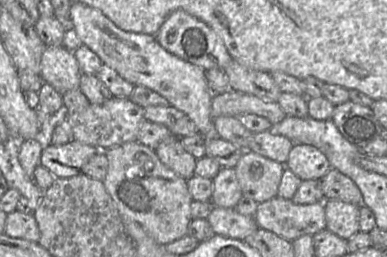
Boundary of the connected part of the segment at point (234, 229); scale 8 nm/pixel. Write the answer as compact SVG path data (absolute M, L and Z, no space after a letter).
M213 205L207 220L214 234L242 241L259 228L253 216L240 214L235 208Z

